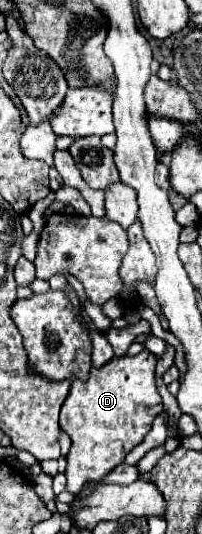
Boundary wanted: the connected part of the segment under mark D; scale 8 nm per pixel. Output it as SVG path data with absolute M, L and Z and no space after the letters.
M143 349L137 355L113 357L101 369L91 369L89 381L85 383L79 379L73 379L71 393L65 399L61 407L61 417L59 417L61 429L71 437L71 449L67 453L67 469L65 469L69 493L79 495L87 487L85 483L89 481L99 483L107 473L111 473L117 465L125 461L125 455L135 445L139 445L147 435L147 431L151 429L151 423L155 419L153 415L161 407L161 397L155 387L155 363L157 363L157 357Z

